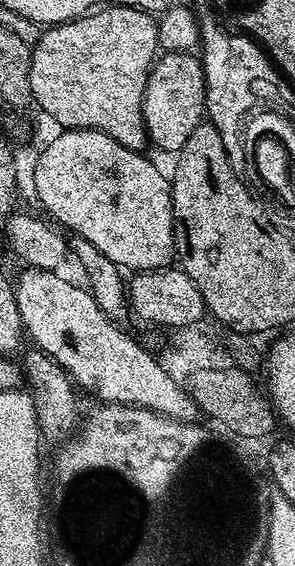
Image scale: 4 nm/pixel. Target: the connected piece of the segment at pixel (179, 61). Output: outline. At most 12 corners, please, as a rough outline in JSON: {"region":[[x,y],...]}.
{"region":[[163,53],[150,68],[146,136],[176,152],[204,121],[201,57]]}

